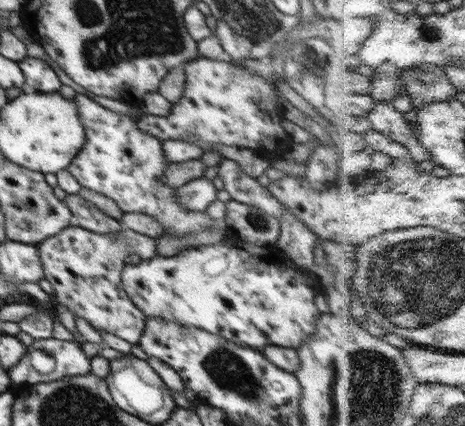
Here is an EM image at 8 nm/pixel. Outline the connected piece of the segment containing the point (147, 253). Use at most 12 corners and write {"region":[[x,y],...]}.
{"region":[[72,226],[37,247],[53,297],[131,344],[146,317],[124,292],[153,237]]}

